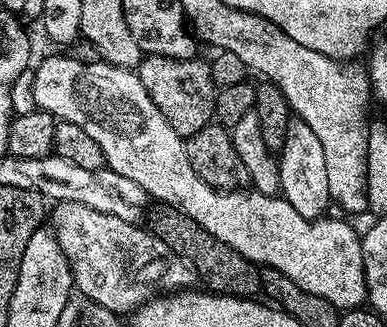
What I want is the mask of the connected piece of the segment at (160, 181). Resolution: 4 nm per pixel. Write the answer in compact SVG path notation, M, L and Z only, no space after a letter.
M49 56L37 68L33 76L33 93L31 99L42 112L49 112L58 121L73 125L82 132L99 151L104 163L115 174L123 174L123 178L132 178L139 182L143 190L154 201L166 200L170 209L182 212L191 217L203 230L215 234L219 242L227 242L243 258L247 258L258 266L274 268L279 274L287 274L295 286L303 286L303 290L311 290L311 294L319 294L319 298L327 298L338 310L360 309L366 303L362 237L345 220L329 220L318 218L308 220L288 204L280 195L264 196L262 192L248 190L222 190L213 188L195 170L191 170L191 162L187 162L185 140L163 118L159 106L151 102L151 94L143 86L136 71L128 68L116 68L113 64L96 62L88 64L85 60L72 60L69 56Z

